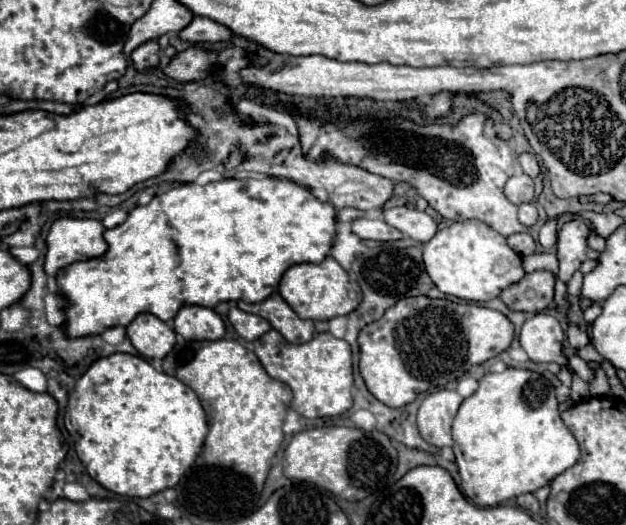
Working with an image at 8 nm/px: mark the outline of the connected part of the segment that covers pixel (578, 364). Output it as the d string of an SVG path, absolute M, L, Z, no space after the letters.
M570 355L570 357L568 357L568 365L574 369L574 373L576 373L580 379L584 379L584 381L592 381L592 379L594 379L594 373L590 371L588 363L586 363L582 357Z

